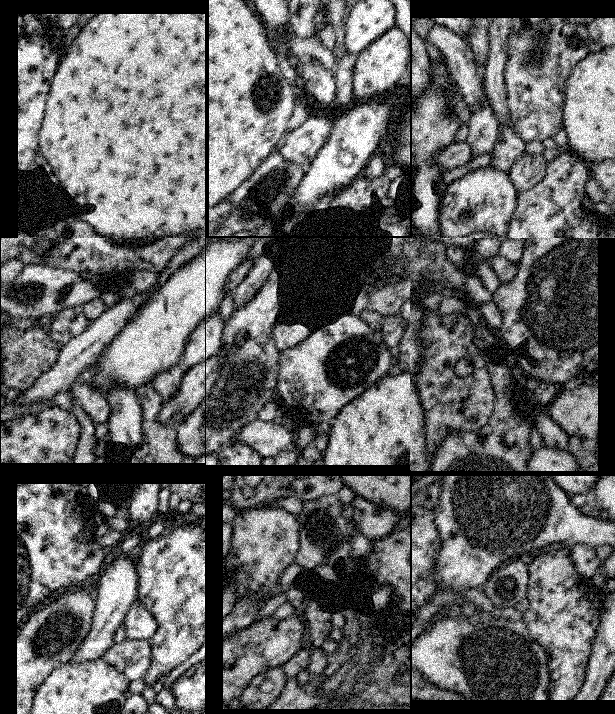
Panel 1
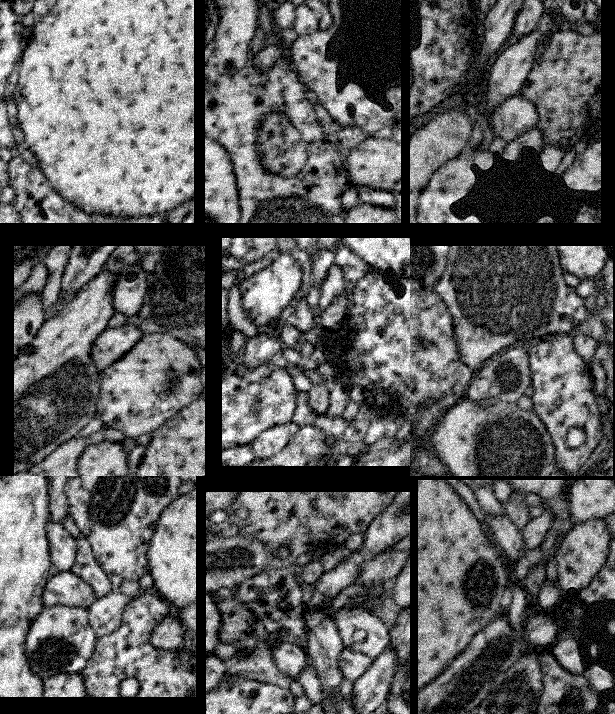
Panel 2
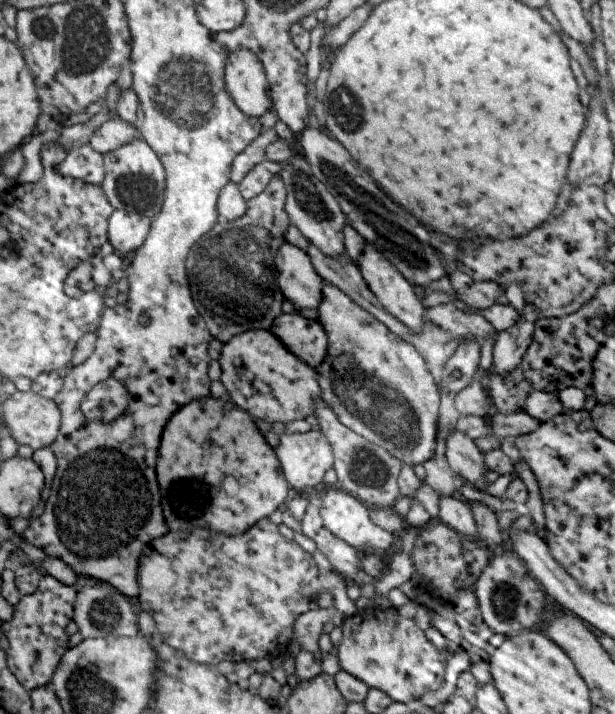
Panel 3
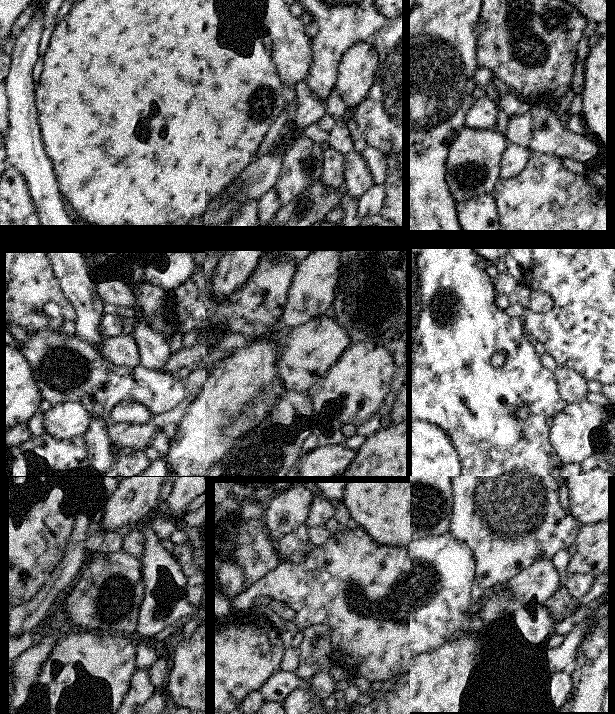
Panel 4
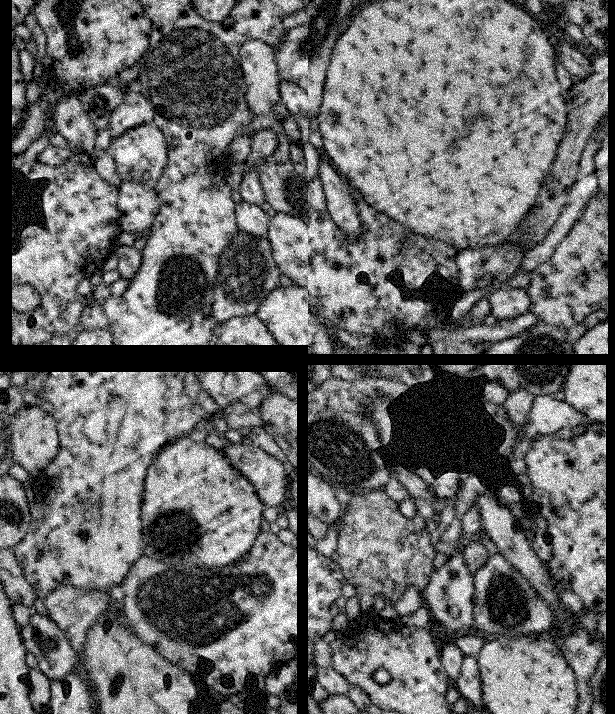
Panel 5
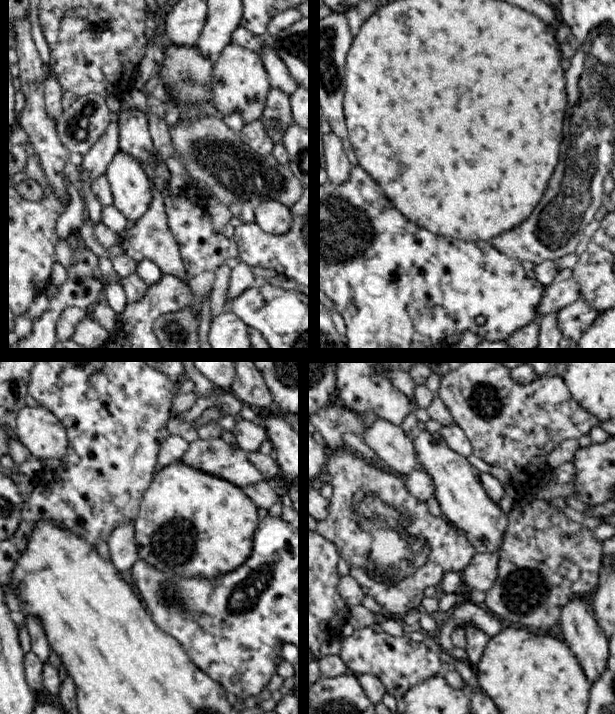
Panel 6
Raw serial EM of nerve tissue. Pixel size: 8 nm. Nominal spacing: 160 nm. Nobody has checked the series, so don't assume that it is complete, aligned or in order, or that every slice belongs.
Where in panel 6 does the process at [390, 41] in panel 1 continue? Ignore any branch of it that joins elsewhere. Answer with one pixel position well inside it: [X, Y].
[241, 85]

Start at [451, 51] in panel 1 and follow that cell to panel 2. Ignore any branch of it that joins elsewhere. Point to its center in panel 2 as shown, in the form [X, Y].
[61, 547]

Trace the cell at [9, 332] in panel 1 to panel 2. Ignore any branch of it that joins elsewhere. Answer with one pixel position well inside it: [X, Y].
[238, 619]

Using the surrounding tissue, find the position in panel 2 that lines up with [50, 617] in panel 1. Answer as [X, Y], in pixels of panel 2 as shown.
[430, 119]

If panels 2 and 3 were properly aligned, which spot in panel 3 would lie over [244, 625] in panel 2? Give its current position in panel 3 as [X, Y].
[576, 371]

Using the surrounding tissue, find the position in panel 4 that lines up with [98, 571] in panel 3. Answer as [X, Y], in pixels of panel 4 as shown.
[509, 569]

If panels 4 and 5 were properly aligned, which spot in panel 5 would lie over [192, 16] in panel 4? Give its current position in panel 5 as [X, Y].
[413, 25]

